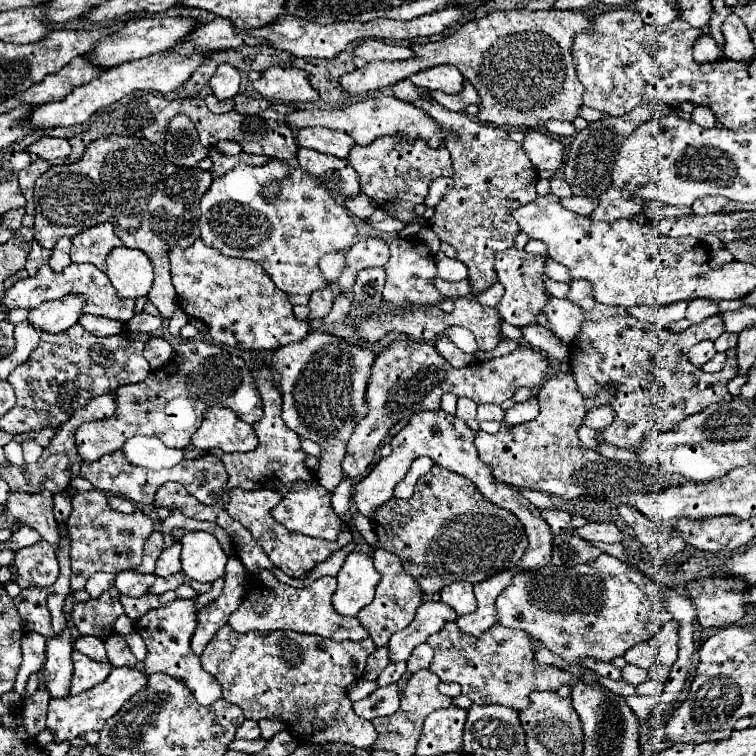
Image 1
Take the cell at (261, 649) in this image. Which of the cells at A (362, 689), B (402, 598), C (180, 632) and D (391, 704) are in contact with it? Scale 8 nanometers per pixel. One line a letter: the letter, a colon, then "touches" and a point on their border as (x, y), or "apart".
A: touches (348, 686)
B: touches (372, 642)
C: touches (212, 675)
D: touches (357, 713)

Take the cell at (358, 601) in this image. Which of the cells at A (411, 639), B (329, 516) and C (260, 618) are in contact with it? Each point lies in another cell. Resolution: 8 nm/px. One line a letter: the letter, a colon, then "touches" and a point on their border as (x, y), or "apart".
A: apart
B: apart
C: touches (334, 608)

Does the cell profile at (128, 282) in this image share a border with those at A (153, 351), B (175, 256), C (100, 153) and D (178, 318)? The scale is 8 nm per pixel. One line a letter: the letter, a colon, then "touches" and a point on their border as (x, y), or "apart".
A: apart
B: apart
C: touches (151, 262)
D: apart

